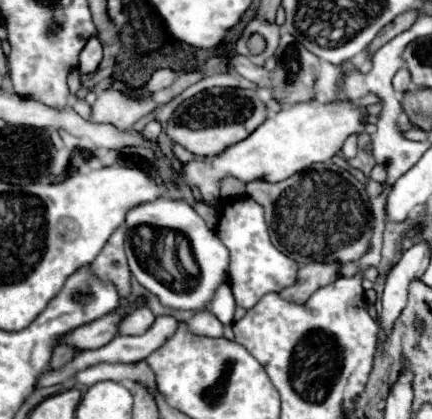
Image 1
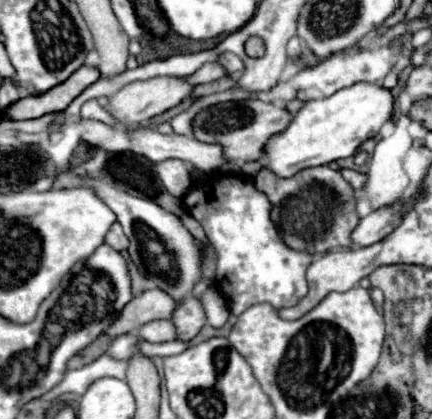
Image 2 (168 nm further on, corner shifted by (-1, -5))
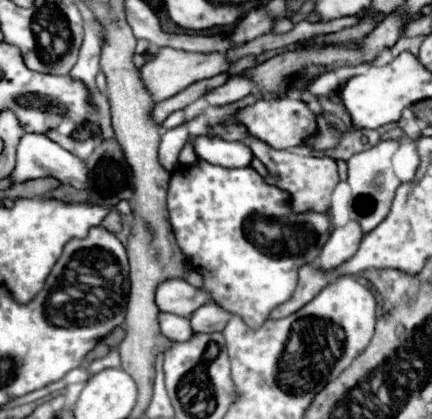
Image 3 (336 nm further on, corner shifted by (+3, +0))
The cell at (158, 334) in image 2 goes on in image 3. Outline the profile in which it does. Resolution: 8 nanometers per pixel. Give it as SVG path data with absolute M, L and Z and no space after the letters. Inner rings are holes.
M160 313L158 323L160 323L162 335L172 339L172 341L188 341L194 335L192 329L188 327L186 317L178 317L178 315L172 315L172 313Z

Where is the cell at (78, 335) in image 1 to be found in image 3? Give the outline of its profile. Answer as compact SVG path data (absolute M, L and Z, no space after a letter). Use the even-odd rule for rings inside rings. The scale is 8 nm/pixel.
M166 279L156 289L158 309L180 317L192 315L192 311L196 311L196 307L204 305L208 299L210 297L204 289L196 289L184 279Z

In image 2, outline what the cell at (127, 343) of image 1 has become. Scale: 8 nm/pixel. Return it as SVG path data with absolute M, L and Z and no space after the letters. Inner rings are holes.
M184 298L180 306L176 308L172 322L176 324L178 338L188 342L192 340L204 326L206 326L206 314L198 298Z

